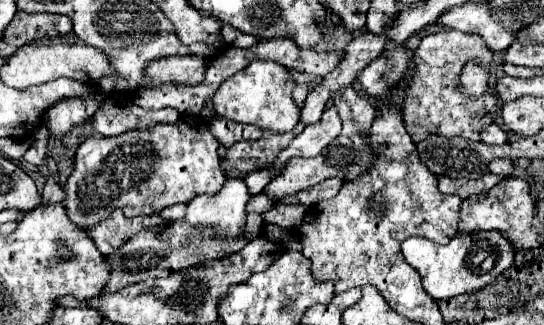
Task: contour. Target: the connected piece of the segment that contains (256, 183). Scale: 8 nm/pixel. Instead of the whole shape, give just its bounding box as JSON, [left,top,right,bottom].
[244,168,272,196]

